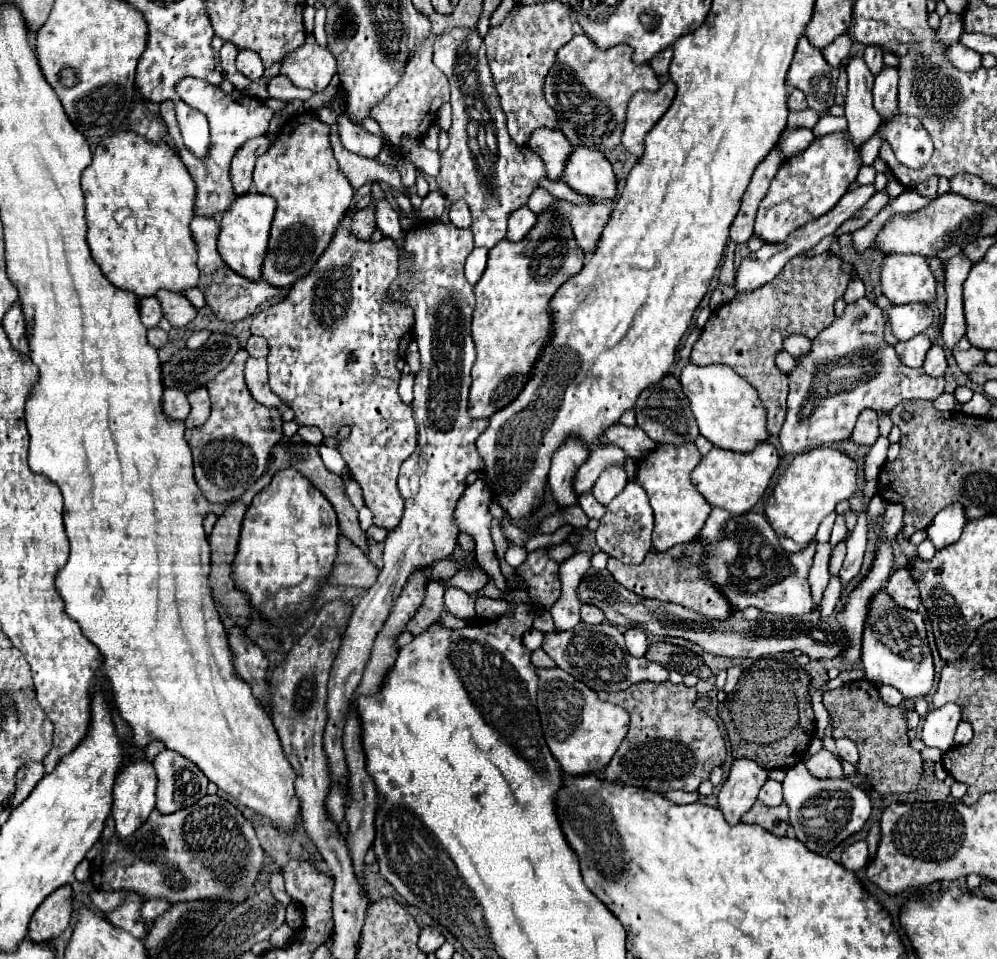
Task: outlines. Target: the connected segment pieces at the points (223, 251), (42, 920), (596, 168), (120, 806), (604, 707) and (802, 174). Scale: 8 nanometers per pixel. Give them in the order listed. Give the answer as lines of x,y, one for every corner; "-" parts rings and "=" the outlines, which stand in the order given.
246,193
246,195
240,195
230,205
230,209
224,213
220,221
222,229
218,237
218,251
230,269
234,269
238,275
250,281
260,279
260,269
268,249
270,223
274,219
274,211
276,211
276,201
272,197
260,195
260,193
=
62,885
56,889
56,893
50,893
34,911
30,925
28,925
28,937
32,941
52,941
68,927
72,915
72,887
=
576,147
566,163
562,181
590,199
614,199
616,175
604,153
=
130,761
116,775
114,807
118,837
134,833
156,805
156,771
150,761
=
536,669
538,675
538,715
544,731
544,739
554,759
568,775
596,773
608,765
618,745
626,737
630,715
626,709
614,703
600,701
596,691
574,679
566,671
=
842,131
814,137
806,151
786,159
778,169
766,197
760,201
754,233
766,243
780,243
800,225
826,215
848,191
848,185
856,179
860,167
862,155
852,139
846,137

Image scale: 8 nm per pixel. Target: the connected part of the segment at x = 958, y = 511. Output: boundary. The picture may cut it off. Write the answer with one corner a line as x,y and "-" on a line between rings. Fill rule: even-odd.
952,503
948,507
944,507
928,525
926,533
928,539
932,541
932,545
938,549
944,549
948,545
952,545
960,535
962,529
966,525
966,517
964,517
964,509
960,503

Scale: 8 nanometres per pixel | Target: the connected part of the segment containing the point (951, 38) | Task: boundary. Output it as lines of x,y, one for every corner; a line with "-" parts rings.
946,13
940,21
940,27
936,29
936,35
942,39
944,45
952,45
962,35
962,17
954,13

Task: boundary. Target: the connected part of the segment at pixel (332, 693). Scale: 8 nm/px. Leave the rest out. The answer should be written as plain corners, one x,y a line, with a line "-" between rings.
428,221
408,231
406,249
414,255
412,269
416,269
416,277
398,275
392,289
388,289
388,297
412,307
416,315
414,339
418,341
422,369
414,381
412,411
418,429
418,445
400,467
398,489
406,501
402,523
390,531
384,541
384,567
376,585
364,593
350,617
328,681
328,723
324,731
324,751
328,757
332,785
326,799
326,809
336,823
344,819
346,805
346,793
338,779
346,775
342,733
348,703
360,685
372,643
388,619
392,601
400,595
408,575
420,565
448,559
452,555
460,533
454,521
456,501
466,489
466,477
470,473
480,475
484,471
484,461
476,449
476,439
488,427
488,419
468,417
468,391
472,383
470,369
476,359
476,349
470,335
474,293
472,285
464,277
464,263
474,249
472,231
458,229
452,223

